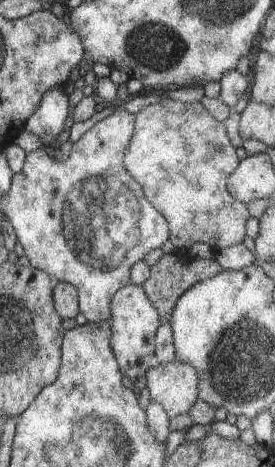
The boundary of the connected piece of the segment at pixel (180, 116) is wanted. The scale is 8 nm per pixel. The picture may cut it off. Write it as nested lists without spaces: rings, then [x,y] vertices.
[[[165,95],[160,102],[145,105],[135,116],[136,134],[126,150],[125,164],[130,176],[144,189],[146,200],[169,221],[169,239],[175,248],[191,249],[196,242],[206,242],[215,252],[246,240],[246,236],[250,236],[250,220],[254,220],[254,212],[250,212],[250,204],[239,201],[229,191],[230,175],[242,162],[238,148],[234,147],[234,136],[230,136],[230,128],[226,128],[222,120],[217,120],[201,101],[183,103]]]

